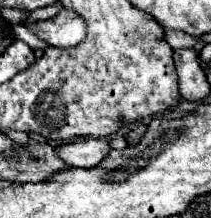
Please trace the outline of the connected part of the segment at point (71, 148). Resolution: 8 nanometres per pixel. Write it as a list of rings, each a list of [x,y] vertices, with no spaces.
[[[76,139],[72,143],[66,143],[58,149],[58,155],[70,163],[70,167],[96,167],[102,159],[106,159],[110,153],[110,145],[106,139]]]

